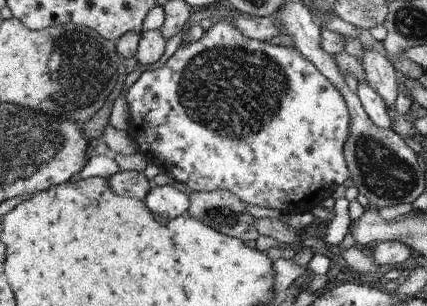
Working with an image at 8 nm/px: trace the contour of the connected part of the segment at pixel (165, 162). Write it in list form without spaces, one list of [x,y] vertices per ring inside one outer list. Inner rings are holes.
[[[219,21],[205,30],[200,38],[190,44],[177,48],[160,68],[142,72],[126,90],[125,101],[129,110],[127,131],[137,145],[137,152],[142,158],[156,165],[160,171],[170,174],[176,181],[186,184],[194,192],[210,192],[216,189],[228,190],[244,203],[260,208],[270,208],[281,212],[282,217],[291,214],[308,213],[320,206],[336,186],[349,185],[348,168],[344,162],[342,146],[348,138],[350,117],[342,94],[314,68],[314,65],[294,47],[276,46],[264,41],[243,37],[232,22]]]

